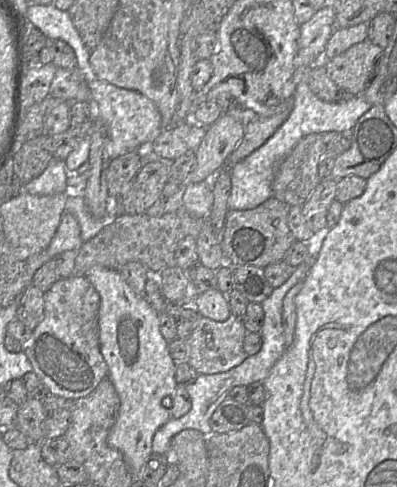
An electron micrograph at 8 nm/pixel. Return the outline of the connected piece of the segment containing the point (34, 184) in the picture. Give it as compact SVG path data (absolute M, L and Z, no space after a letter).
M52 159L37 178L22 187L22 192L45 196L64 193L67 190L65 161Z

